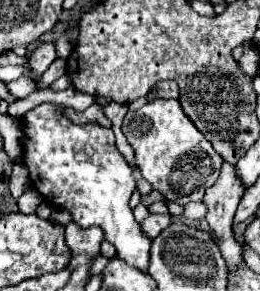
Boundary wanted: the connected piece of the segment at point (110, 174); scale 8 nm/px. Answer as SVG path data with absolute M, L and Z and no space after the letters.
M43 103L31 111L27 111L21 117L23 127L23 147L25 157L23 163L29 169L31 185L41 193L43 199L47 199L55 207L63 207L71 213L73 221L81 227L101 227L105 233L105 239L115 245L117 255L127 261L129 265L135 265L141 271L147 271L149 267L149 247L151 239L143 235L139 223L133 217L133 211L129 207L129 199L135 191L135 179L131 175L131 167L123 159L123 155L115 147L113 129L101 127L101 125L75 125L69 117L65 117L65 105L59 103Z

